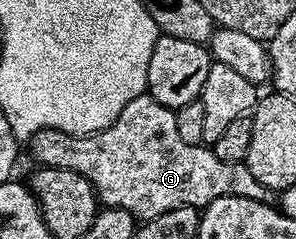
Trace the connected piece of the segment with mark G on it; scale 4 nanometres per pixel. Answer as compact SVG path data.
M148 95L131 99L131 103L123 107L119 119L115 119L113 125L108 125L99 133L72 137L71 134L58 129L44 129L33 136L27 148L33 152L38 166L70 169L83 175L92 183L98 202L102 206L122 209L142 222L155 219L180 205L204 207L211 204L217 197L246 197L266 203L272 202L275 197L274 190L265 189L263 183L259 183L259 179L251 175L251 171L244 163L226 168L224 164L214 163L215 158L212 152L204 144L183 143L183 139L179 139L179 131L175 131L174 110L168 109L163 103L159 103L154 97Z

